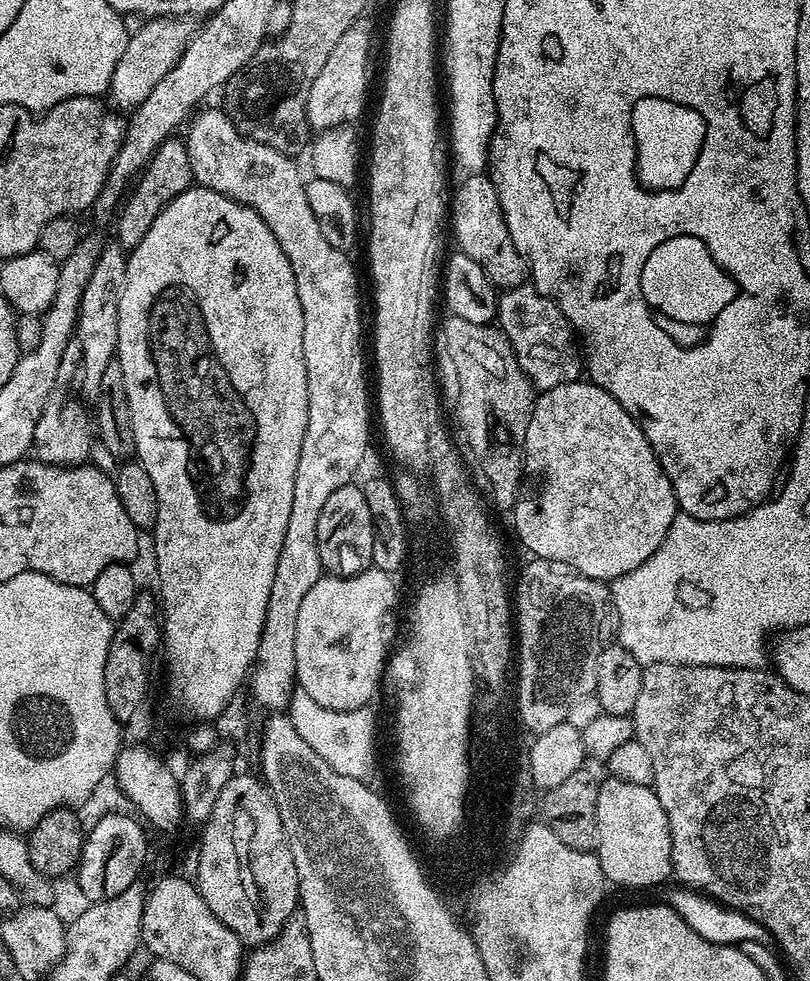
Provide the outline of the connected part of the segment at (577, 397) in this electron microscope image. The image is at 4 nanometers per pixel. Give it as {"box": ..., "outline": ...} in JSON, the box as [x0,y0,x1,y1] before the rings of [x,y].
{"box":[510,379,678,582],"outline":[[[579,379],[571,380],[569,384],[562,386],[545,388],[537,395],[530,414],[530,426],[526,426],[524,478],[520,482],[519,492],[516,493],[516,504],[510,510],[517,538],[532,551],[531,555],[535,559],[562,562],[573,568],[575,572],[586,574],[586,578],[611,582],[622,574],[630,574],[630,570],[642,566],[642,562],[646,562],[646,558],[650,558],[650,554],[654,554],[654,550],[662,546],[662,538],[666,538],[666,530],[670,530],[670,522],[674,522],[676,515],[678,515],[678,505],[674,490],[670,486],[670,478],[666,478],[646,438],[641,421],[635,420],[606,389]]]}

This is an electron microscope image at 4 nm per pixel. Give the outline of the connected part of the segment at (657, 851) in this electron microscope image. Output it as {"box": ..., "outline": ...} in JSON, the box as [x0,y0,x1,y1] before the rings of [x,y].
{"box":[595,779,673,888],"outline":[[[605,779],[598,790],[598,826],[596,827],[595,854],[600,860],[605,881],[621,888],[654,887],[673,875],[672,839],[666,810],[658,802],[656,790],[651,786],[638,786],[634,782]]]}

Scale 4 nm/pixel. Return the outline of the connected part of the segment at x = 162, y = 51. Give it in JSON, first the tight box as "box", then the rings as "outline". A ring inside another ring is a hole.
{"box":[108,16,194,110],"outline":[[[174,16],[151,17],[136,32],[129,35],[126,48],[114,68],[114,74],[111,75],[109,84],[108,98],[115,103],[117,109],[127,110],[135,109],[150,96],[150,91],[154,86],[170,74],[172,67],[182,58],[189,40],[194,35],[194,28],[187,19]]]}

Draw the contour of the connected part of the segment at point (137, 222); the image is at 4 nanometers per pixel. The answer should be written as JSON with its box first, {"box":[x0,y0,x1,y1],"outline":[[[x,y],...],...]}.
{"box":[115,138,193,250],"outline":[[[169,138],[160,143],[158,150],[148,159],[148,165],[131,185],[126,199],[118,209],[118,215],[115,217],[115,220],[117,219],[115,239],[126,250],[136,248],[138,242],[142,242],[142,238],[146,238],[150,226],[154,226],[154,218],[158,218],[158,214],[164,209],[165,204],[178,198],[178,194],[182,194],[187,188],[193,187],[188,145],[183,139],[176,139]]]}

